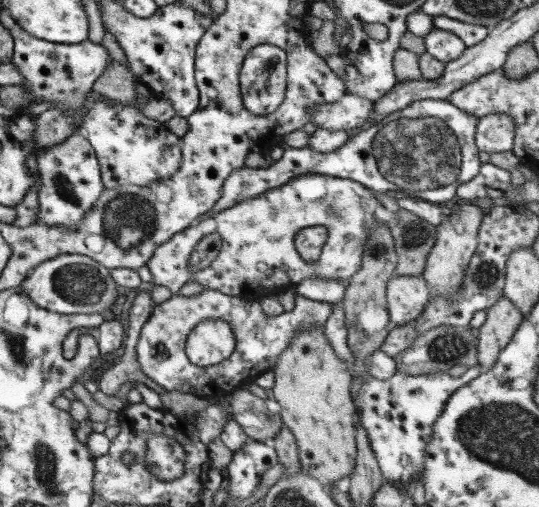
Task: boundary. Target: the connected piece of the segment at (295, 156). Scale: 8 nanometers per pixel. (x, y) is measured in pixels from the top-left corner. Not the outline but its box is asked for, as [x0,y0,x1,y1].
[207,100,481,212]

